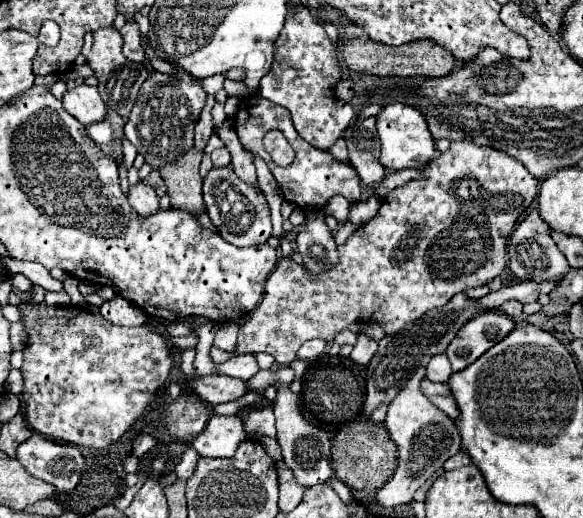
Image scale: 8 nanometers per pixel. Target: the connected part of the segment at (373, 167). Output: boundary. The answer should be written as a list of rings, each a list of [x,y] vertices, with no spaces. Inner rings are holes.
[[[374,117],[364,121],[354,121],[348,131],[344,131],[344,139],[350,151],[350,165],[356,169],[358,177],[364,185],[376,187],[386,169],[380,165],[380,139],[376,135],[376,121]]]

